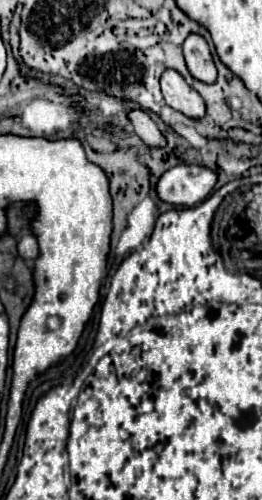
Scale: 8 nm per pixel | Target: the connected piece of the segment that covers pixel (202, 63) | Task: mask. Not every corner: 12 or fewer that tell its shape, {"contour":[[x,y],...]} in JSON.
{"contour":[[188,35],[184,59],[204,83],[216,81],[212,51],[202,35]]}

